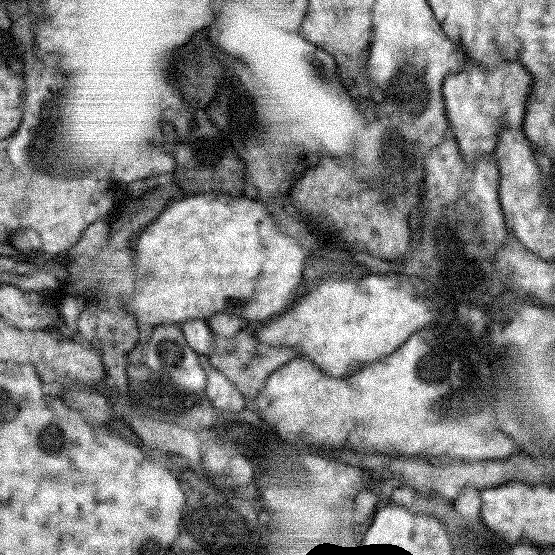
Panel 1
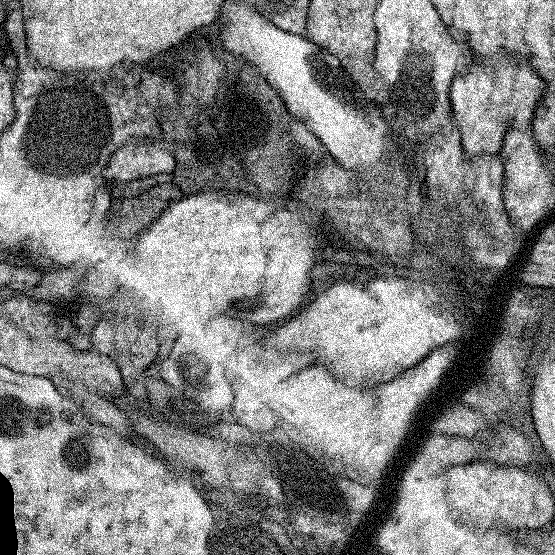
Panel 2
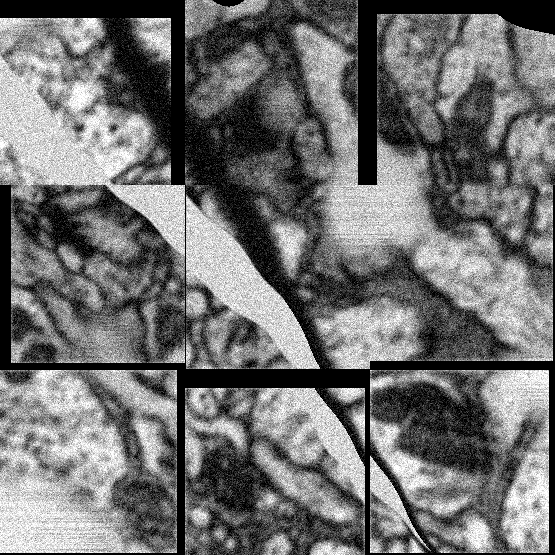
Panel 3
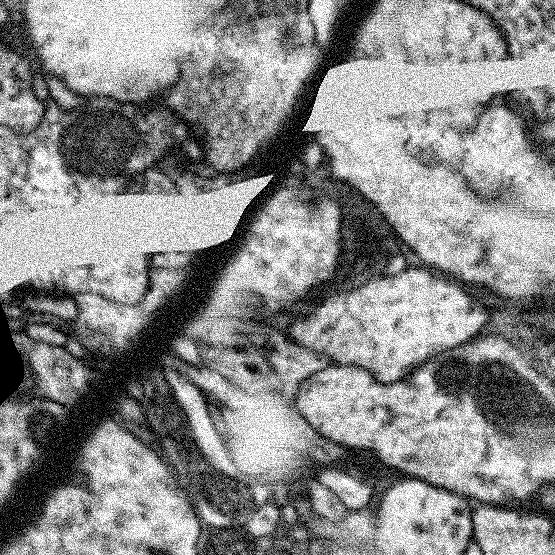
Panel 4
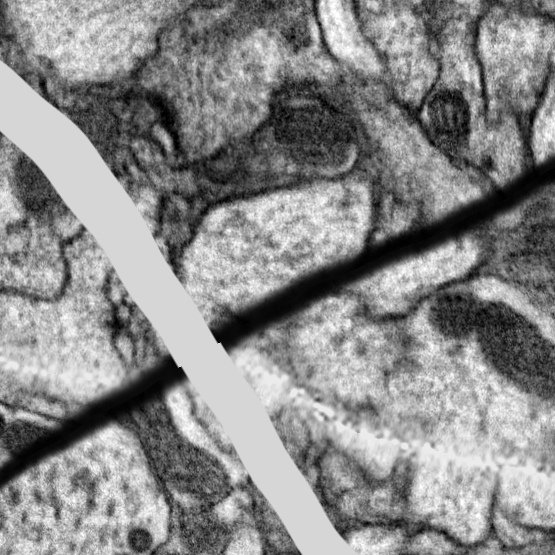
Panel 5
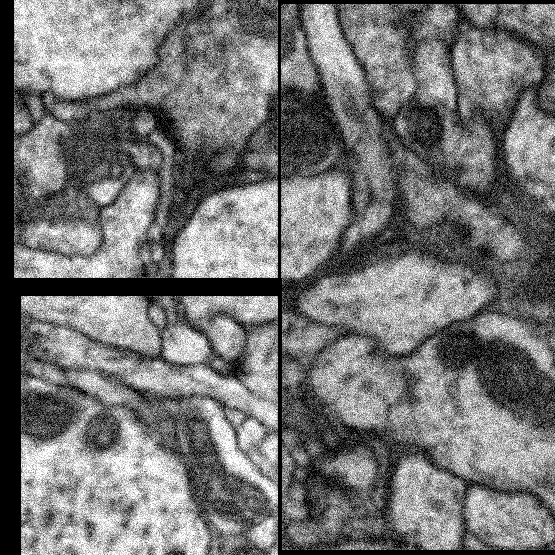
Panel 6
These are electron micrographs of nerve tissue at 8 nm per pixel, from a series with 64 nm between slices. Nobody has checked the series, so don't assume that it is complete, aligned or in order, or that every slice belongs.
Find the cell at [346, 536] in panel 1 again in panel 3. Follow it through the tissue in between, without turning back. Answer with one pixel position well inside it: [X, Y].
[277, 550]

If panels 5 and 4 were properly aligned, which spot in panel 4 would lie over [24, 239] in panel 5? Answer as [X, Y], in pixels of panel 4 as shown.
[72, 198]

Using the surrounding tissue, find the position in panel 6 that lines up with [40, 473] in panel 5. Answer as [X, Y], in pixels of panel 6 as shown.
[77, 498]

